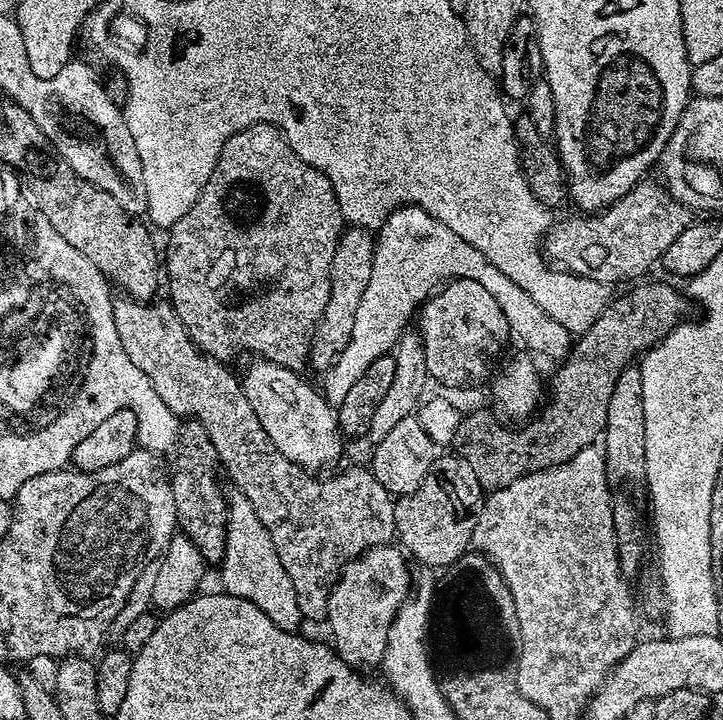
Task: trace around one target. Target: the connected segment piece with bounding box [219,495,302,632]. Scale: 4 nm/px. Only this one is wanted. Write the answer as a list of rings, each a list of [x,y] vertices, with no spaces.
[[[241,495],[235,499],[230,504],[224,558],[219,565],[223,591],[229,596],[254,602],[254,606],[258,606],[258,610],[262,610],[262,614],[274,622],[274,626],[296,632],[299,624],[302,624],[302,617],[298,610],[298,594],[294,594],[294,582],[290,582],[286,566],[282,566],[278,559],[278,550],[274,550],[274,542],[270,542],[270,534],[254,514],[250,502]]]

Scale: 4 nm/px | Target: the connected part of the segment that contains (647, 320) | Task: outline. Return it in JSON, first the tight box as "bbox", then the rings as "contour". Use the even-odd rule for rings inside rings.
{"bbox":[450,284,689,488],"contour":[[[639,284],[635,285],[637,288],[633,292],[617,300],[616,297],[609,299],[590,330],[579,333],[584,344],[578,344],[580,348],[571,345],[571,351],[576,356],[569,354],[564,360],[568,368],[560,364],[564,370],[564,388],[554,392],[556,404],[548,400],[543,405],[544,413],[537,420],[531,419],[528,422],[530,424],[517,432],[512,426],[502,432],[504,424],[499,428],[496,428],[498,424],[492,424],[497,417],[493,409],[476,408],[473,412],[465,411],[461,415],[450,448],[472,467],[481,488],[504,488],[531,472],[562,466],[570,462],[578,450],[586,450],[586,446],[596,444],[603,437],[606,406],[610,406],[614,382],[618,382],[624,368],[673,332],[676,325],[681,323],[683,316],[680,315],[689,304],[683,295],[680,297],[668,284]]]}

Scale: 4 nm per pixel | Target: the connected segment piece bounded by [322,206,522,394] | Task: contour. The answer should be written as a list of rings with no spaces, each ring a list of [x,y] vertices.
[[[411,206],[397,208],[380,225],[375,242],[376,254],[370,270],[370,283],[366,285],[366,290],[362,293],[362,303],[358,306],[358,314],[354,314],[354,334],[350,334],[350,342],[346,346],[346,350],[342,350],[336,363],[327,369],[325,376],[328,377],[322,380],[324,392],[330,388],[344,388],[345,394],[350,391],[350,386],[354,386],[354,382],[358,382],[358,378],[362,378],[364,371],[379,356],[391,353],[396,348],[402,333],[409,327],[407,326],[408,319],[411,316],[413,319],[422,302],[428,300],[445,282],[451,281],[453,278],[464,277],[478,282],[483,289],[487,289],[489,294],[522,290],[522,286],[517,286],[511,278],[506,278],[506,274],[502,274],[502,270],[498,270],[498,266],[494,266],[494,262],[490,262],[490,258],[486,258],[486,254],[482,254],[482,250],[474,250],[474,246],[470,246],[470,242],[466,242],[466,238],[458,238],[458,234],[454,234],[454,230],[450,230],[450,226],[442,226],[442,222],[438,222],[438,218],[430,218],[430,214],[426,214],[426,210],[421,208]]]

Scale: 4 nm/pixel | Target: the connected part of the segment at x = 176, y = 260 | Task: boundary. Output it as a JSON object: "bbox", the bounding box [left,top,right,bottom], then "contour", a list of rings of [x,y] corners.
{"bbox":[166,124,346,370],"contour":[[[251,124],[246,130],[242,130],[238,134],[234,134],[227,142],[222,146],[222,154],[218,158],[218,162],[214,166],[214,170],[210,174],[210,178],[206,182],[206,186],[202,190],[202,194],[194,202],[194,206],[186,214],[182,214],[182,218],[178,218],[178,222],[167,233],[168,236],[168,256],[166,252],[166,292],[170,297],[170,303],[178,314],[178,318],[186,326],[186,330],[190,334],[190,338],[200,347],[201,352],[207,352],[210,356],[215,356],[217,360],[221,362],[231,361],[231,356],[241,348],[244,352],[257,352],[257,357],[273,360],[276,364],[281,364],[287,368],[295,368],[297,370],[303,369],[303,364],[309,363],[312,355],[312,343],[316,338],[316,328],[320,325],[320,320],[324,316],[326,310],[326,302],[330,298],[330,282],[332,281],[332,263],[334,262],[334,254],[336,253],[336,244],[340,240],[340,234],[345,227],[346,221],[344,215],[340,213],[340,207],[338,206],[338,198],[334,194],[334,186],[330,186],[330,178],[326,178],[326,174],[322,174],[314,166],[310,166],[306,162],[302,162],[302,158],[298,158],[298,154],[294,154],[294,150],[288,144],[288,140],[284,137],[284,133],[274,124]]]}

